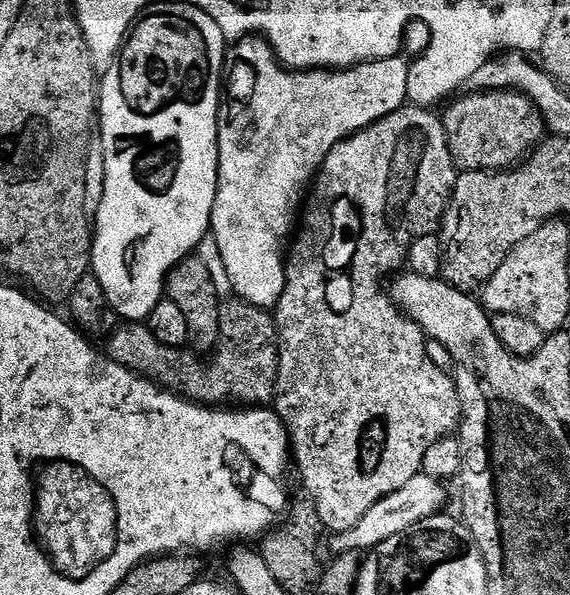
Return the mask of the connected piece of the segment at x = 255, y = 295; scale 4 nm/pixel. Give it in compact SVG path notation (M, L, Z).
M258 35L244 36L230 45L225 57L225 87L221 92L219 105L219 181L217 182L217 194L213 202L213 214L211 215L210 235L215 236L215 248L219 251L219 260L223 263L223 272L231 283L231 288L238 299L249 302L258 308L274 309L278 305L281 294L285 290L287 281L287 265L285 263L285 245L289 237L297 228L297 213L305 200L305 193L309 185L314 181L319 168L325 162L328 154L334 150L342 140L356 136L369 126L373 126L381 118L393 114L398 108L408 103L407 91L409 90L409 70L411 64L403 61L402 55L394 56L388 60L371 60L367 64L355 64L352 68L342 70L308 70L296 72L288 70L280 64L270 44Z

